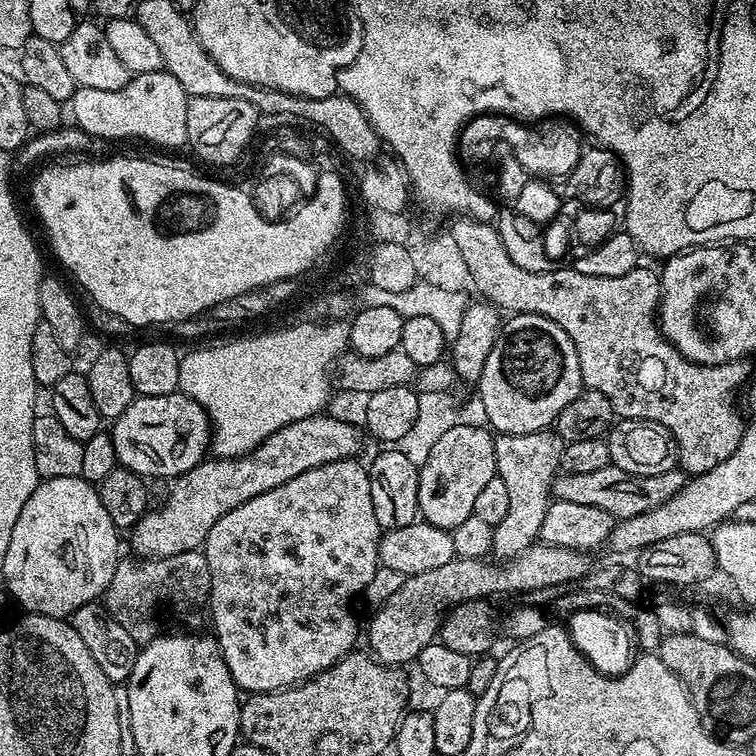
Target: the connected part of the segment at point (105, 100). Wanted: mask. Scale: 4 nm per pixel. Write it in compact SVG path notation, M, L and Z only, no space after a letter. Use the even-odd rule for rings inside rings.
M163 70L158 72L137 72L122 86L122 90L90 90L77 87L70 101L70 116L74 119L75 127L80 128L90 135L109 142L115 140L128 140L133 136L136 140L149 140L152 144L161 144L164 148L176 148L187 145L188 131L186 130L186 106L189 97L186 90L178 83L174 74Z

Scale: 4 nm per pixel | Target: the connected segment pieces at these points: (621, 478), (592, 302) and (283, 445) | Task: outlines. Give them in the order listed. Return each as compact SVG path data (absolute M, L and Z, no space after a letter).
M609 462L602 470L593 470L590 474L564 472L557 475L552 483L552 496L562 502L598 506L598 510L606 510L606 514L610 514L619 522L662 506L662 502L674 498L674 494L678 494L678 490L682 490L685 483L685 473L676 466L669 467L668 471L660 476L639 476L626 474L626 470L618 470Z
M456 218L453 221L450 229L452 243L458 246L458 254L462 254L470 270L472 288L480 291L487 303L505 313L538 314L542 318L550 318L550 322L558 322L558 326L570 334L570 342L574 342L584 388L604 394L610 400L610 406L617 417L652 420L667 428L678 453L679 467L689 477L701 476L703 472L714 470L726 462L734 450L738 450L746 420L736 413L736 395L740 387L742 392L749 383L749 361L743 359L725 364L696 364L693 360L685 360L684 355L660 330L658 313L662 293L660 278L655 271L652 273L645 266L637 266L630 270L630 274L622 274L622 278L590 278L590 274L578 274L578 270L570 266L556 266L550 272L534 274L530 270L521 270L510 259L510 254L506 254L506 246L502 246L502 238L491 223L467 218Z
M324 415L307 416L282 426L282 430L274 430L270 438L244 456L205 458L184 475L175 477L168 501L161 508L145 512L132 525L132 548L137 552L133 553L157 560L203 549L204 540L222 514L242 506L242 502L250 502L258 494L266 494L266 490L274 490L274 486L282 486L282 482L290 482L290 478L298 478L298 474L306 474L306 470L314 470L314 466L353 459L360 448L361 429L348 420Z

